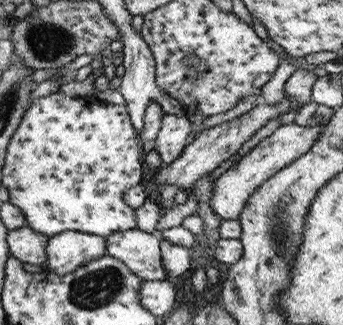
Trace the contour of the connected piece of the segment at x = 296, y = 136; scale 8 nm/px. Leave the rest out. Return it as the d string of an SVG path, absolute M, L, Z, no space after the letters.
M293 122L281 124L271 135L259 141L252 150L231 164L226 172L221 173L214 180L210 191L210 207L212 207L213 213L221 221L227 219L237 220L249 196L257 187L276 171L309 151L324 125L325 123L320 123L315 127L305 127L295 125Z

